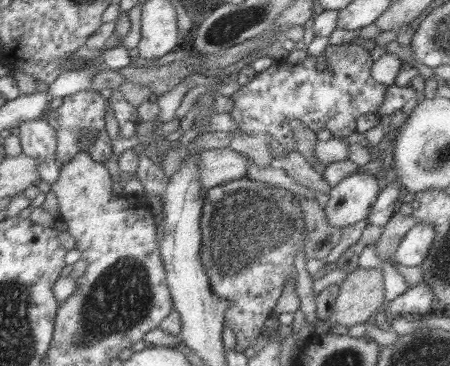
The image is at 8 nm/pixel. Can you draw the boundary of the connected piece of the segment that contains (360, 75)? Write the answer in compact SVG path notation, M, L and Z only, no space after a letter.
M348 42L326 46L323 56L327 62L327 69L323 72L315 70L316 58L312 56L306 56L301 64L274 62L266 70L256 73L246 86L240 87L231 95L232 110L228 112L228 115L242 135L265 134L268 136L267 147L273 161L281 152L295 150L292 122L301 123L310 132L317 133L320 130L326 130L332 137L348 136L355 130L356 118L367 114L376 116L387 88L370 77L370 67L373 64L370 53L368 50L364 50L362 46Z

